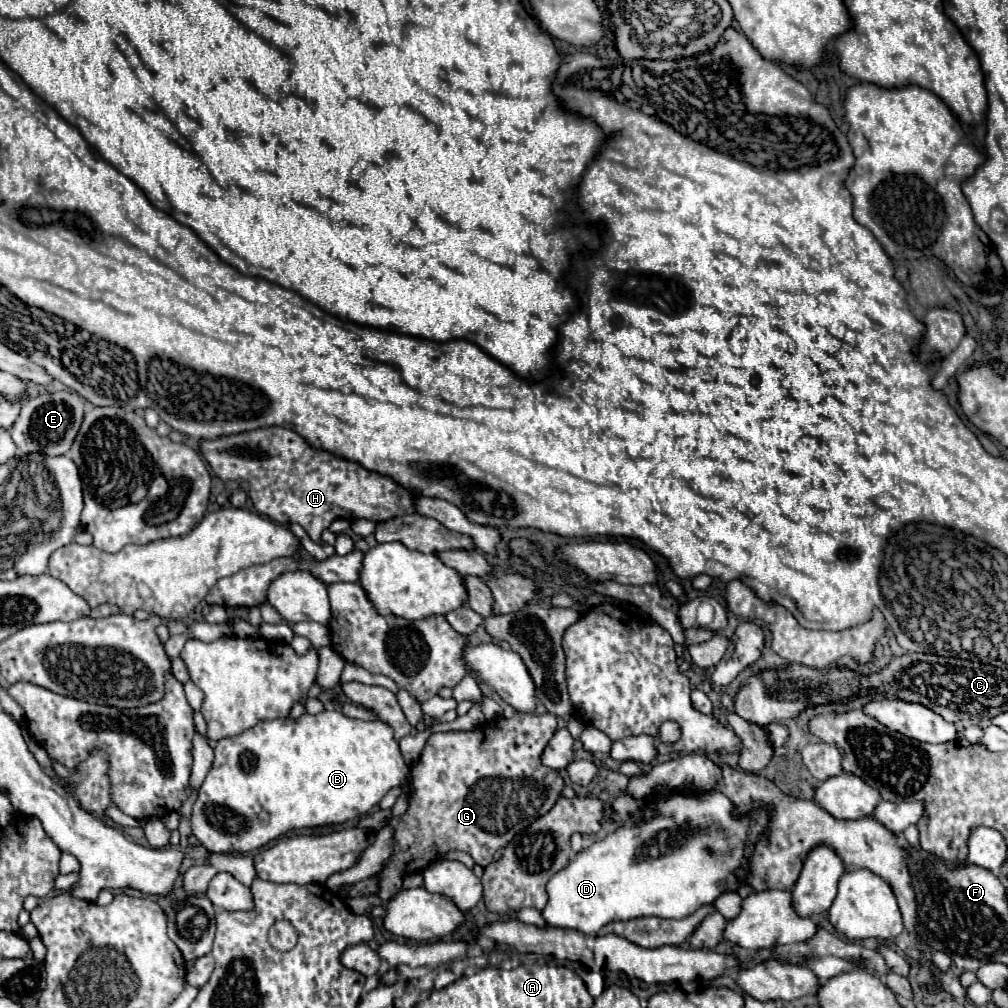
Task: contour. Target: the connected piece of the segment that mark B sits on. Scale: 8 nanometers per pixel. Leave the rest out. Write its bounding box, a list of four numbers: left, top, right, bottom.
[192,710,408,854]

